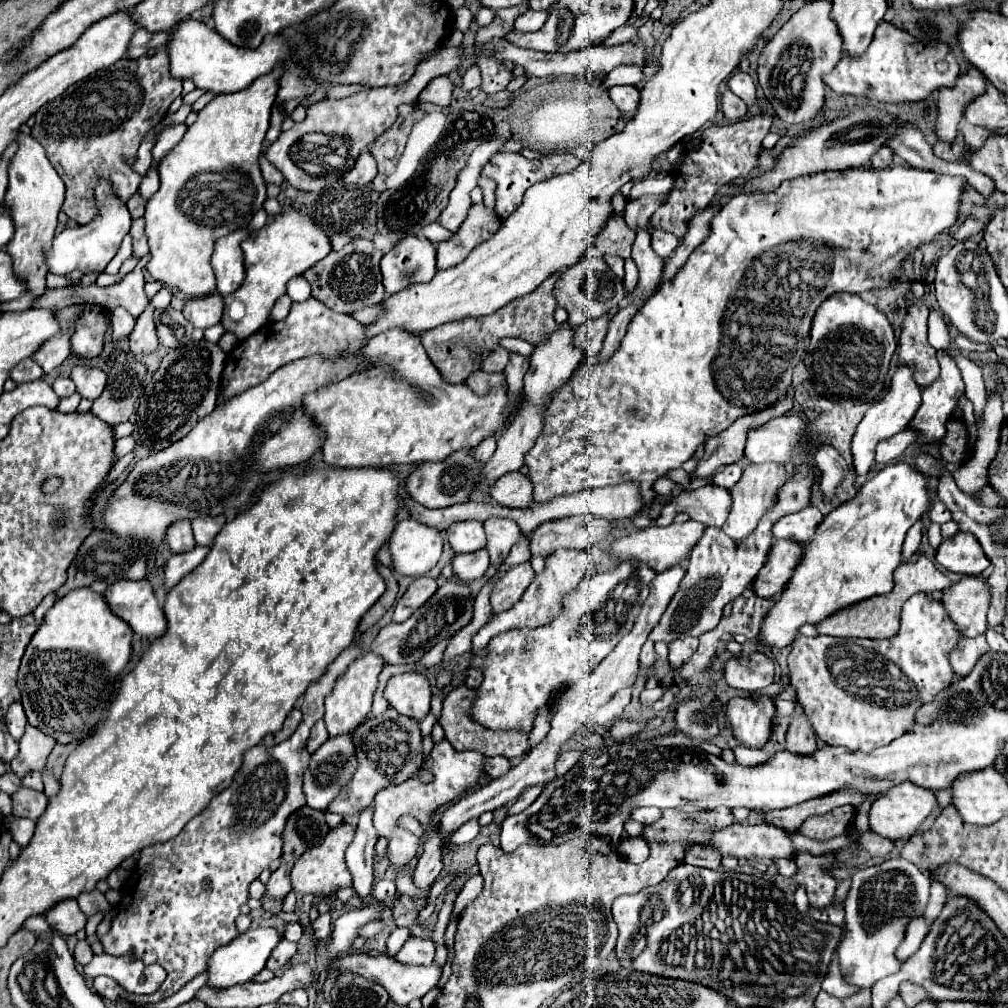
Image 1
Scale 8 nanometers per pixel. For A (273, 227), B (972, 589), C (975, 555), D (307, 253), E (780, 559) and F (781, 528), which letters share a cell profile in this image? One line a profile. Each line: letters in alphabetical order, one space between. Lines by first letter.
A D
B
C
E
F

